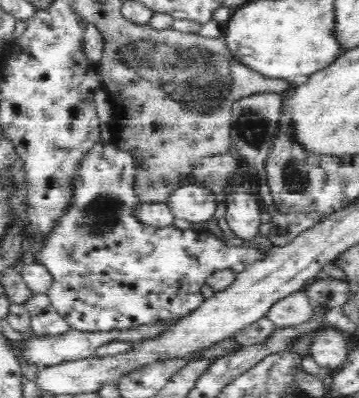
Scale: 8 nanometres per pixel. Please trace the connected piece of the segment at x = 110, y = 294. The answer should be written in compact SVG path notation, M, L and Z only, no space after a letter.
M112 141L106 145L99 143L80 169L74 207L69 208L69 215L55 228L39 260L39 264L48 270L54 282L47 293L48 299L72 332L127 330L187 316L204 303L201 288L213 273L232 270L237 263L251 265L267 261L267 253L253 245L229 247L223 239L211 233L194 229L156 228L139 223L131 214L133 207L139 204L132 191L135 168L127 153L115 151L115 143Z

